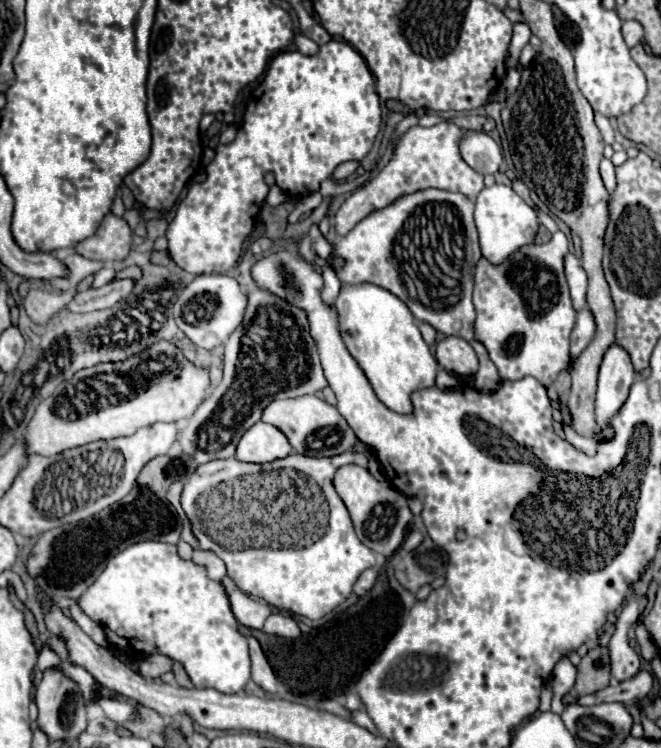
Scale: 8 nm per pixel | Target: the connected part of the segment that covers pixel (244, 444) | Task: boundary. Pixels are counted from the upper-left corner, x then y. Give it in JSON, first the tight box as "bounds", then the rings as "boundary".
{"bounds":[236,422,292,464],"boundary":[[[256,422],[244,432],[236,446],[236,458],[240,462],[264,464],[278,458],[284,458],[292,452],[286,436],[266,422]]]}

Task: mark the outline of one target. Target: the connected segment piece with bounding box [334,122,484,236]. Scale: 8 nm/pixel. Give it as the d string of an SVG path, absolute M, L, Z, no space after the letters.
M440 122L430 128L420 128L420 126L410 128L396 144L390 164L376 178L366 182L362 188L354 190L350 198L342 204L342 208L336 212L334 216L336 234L346 236L370 212L380 210L390 202L394 202L398 196L416 192L420 188L440 188L450 192L462 192L474 200L478 192L484 188L484 182L482 182L482 174L468 168L468 164L464 164L464 160L460 158L458 140L462 132L464 130L460 130L450 122Z

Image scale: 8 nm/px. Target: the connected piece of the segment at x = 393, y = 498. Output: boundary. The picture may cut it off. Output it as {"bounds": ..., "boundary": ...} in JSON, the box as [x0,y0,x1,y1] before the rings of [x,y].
{"bounds":[334,464,412,558],"boundary":[[[358,464],[340,466],[334,476],[334,488],[350,512],[358,538],[370,550],[374,550],[386,558],[392,556],[394,550],[402,544],[404,530],[406,530],[408,522],[412,520],[412,512],[408,510],[406,496],[402,492],[398,492],[396,488],[390,488],[390,484],[378,482],[376,478],[370,476],[370,472],[364,466],[358,466]]]}

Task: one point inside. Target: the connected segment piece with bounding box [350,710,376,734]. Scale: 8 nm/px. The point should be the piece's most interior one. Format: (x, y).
(361, 718)

